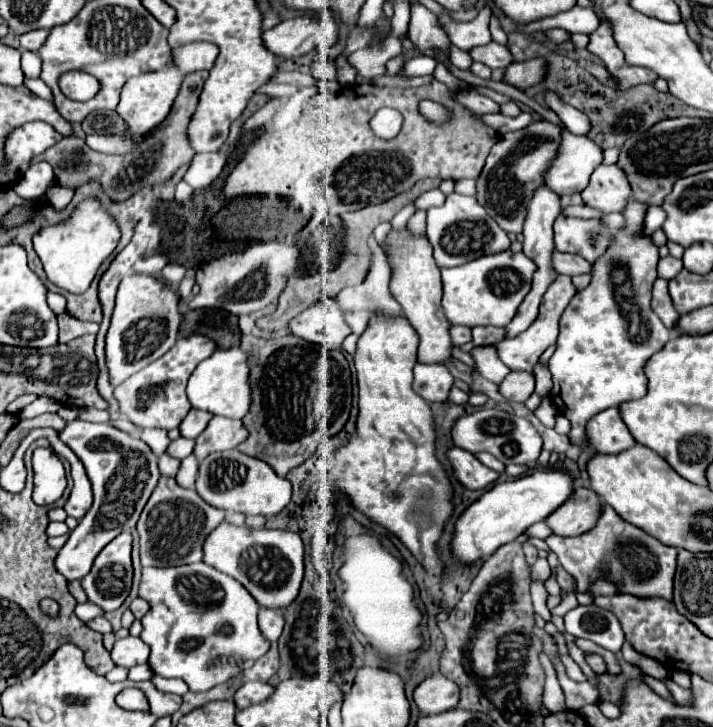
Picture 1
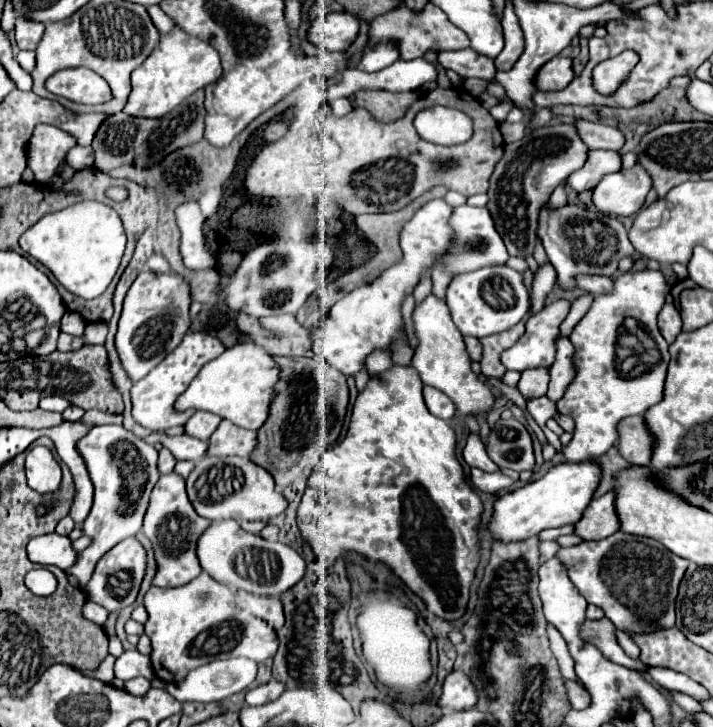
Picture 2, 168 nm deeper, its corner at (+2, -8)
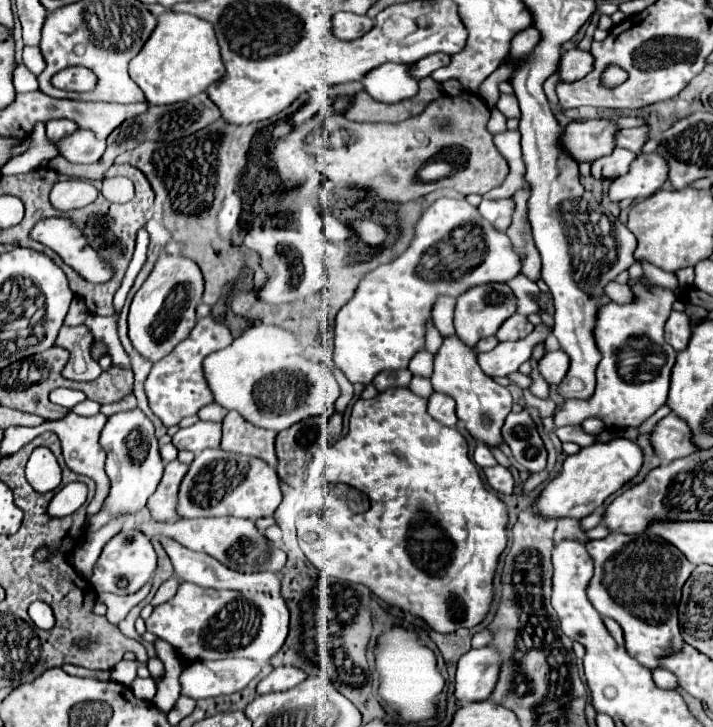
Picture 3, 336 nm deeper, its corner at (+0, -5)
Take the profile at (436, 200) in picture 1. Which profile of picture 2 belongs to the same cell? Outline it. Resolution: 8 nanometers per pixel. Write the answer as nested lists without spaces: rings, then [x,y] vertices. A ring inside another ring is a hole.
[[[432,200],[424,204],[402,228],[400,246],[404,258],[392,268],[384,270],[372,284],[346,294],[340,302],[332,306],[332,310],[324,316],[316,330],[310,332],[312,350],[332,368],[340,370],[346,376],[354,376],[374,348],[390,348],[390,342],[398,336],[398,330],[402,326],[400,306],[404,296],[414,290],[422,270],[432,268],[434,254],[442,254],[450,242],[450,214],[452,206],[448,206],[444,200]]]

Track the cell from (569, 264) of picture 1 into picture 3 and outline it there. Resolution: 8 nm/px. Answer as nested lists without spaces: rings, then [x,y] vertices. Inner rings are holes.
[[[612,281],[612,283],[606,285],[606,295],[612,301],[616,301],[616,303],[630,303],[630,301],[636,299],[634,291],[628,285],[618,285],[616,281]]]

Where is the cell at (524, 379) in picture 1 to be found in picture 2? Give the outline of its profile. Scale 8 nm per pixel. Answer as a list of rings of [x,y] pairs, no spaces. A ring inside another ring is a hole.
[[[532,368],[532,370],[524,370],[518,382],[518,390],[526,400],[532,398],[540,398],[546,394],[548,390],[548,370],[546,368]]]

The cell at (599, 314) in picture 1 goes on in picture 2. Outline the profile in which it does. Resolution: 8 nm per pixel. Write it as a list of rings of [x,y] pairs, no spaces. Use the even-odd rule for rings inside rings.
[[[648,268],[640,272],[622,274],[608,294],[598,294],[586,316],[574,326],[570,342],[574,346],[574,378],[566,388],[564,396],[558,400],[558,412],[574,420],[576,428],[572,440],[564,448],[564,458],[568,462],[586,462],[590,458],[602,456],[614,446],[618,434],[616,424],[634,414],[644,414],[650,406],[662,400],[666,368],[670,362],[668,342],[658,330],[656,318],[666,300],[666,278],[662,272],[652,272]]]

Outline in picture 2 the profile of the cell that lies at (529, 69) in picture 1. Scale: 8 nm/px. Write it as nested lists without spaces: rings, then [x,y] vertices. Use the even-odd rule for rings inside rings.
[[[552,58],[550,62],[546,62],[538,74],[536,74],[536,88],[542,92],[556,92],[556,90],[564,90],[570,80],[574,78],[572,72],[572,60],[570,58]]]

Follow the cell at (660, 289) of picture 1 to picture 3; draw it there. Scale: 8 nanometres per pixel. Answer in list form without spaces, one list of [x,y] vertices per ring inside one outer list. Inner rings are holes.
[[[672,311],[670,317],[668,317],[668,321],[666,321],[666,341],[676,351],[682,351],[682,349],[688,347],[690,333],[692,333],[692,325],[690,325],[688,315]]]

